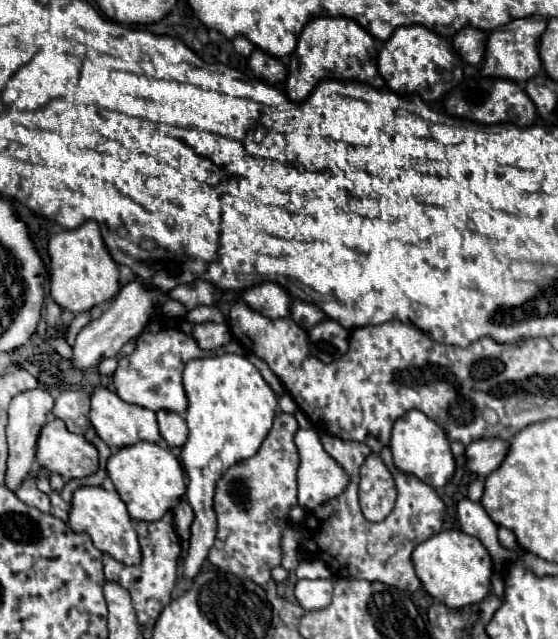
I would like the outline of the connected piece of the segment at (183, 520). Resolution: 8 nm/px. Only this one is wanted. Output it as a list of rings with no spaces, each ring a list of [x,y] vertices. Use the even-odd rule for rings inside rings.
[[[181,500],[179,508],[175,510],[175,530],[177,530],[177,534],[181,536],[181,540],[189,540],[189,536],[191,536],[189,530],[191,530],[193,520],[195,520],[193,508],[189,506],[187,500]]]

